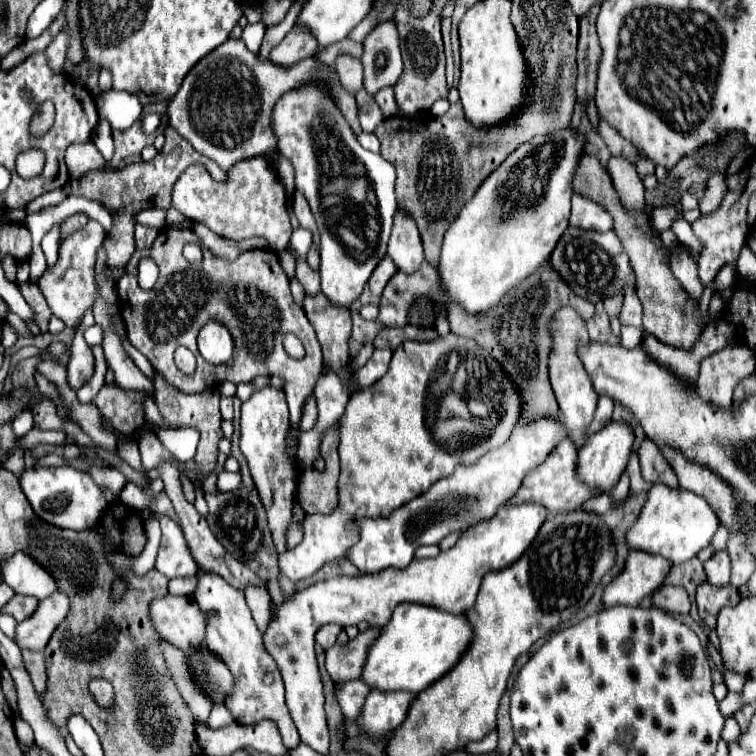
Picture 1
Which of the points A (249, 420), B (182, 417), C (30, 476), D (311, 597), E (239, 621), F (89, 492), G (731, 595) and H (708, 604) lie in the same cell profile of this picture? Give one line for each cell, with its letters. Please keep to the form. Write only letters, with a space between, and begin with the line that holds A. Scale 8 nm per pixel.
A
B
C F
D
E
G H

